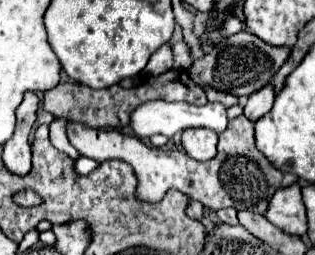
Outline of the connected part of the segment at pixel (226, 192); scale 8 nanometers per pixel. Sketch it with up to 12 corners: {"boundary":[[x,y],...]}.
{"boundary":[[229,120],[209,162],[69,122],[81,156],[129,162],[147,204],[177,188],[205,208],[263,214],[297,182]]}

